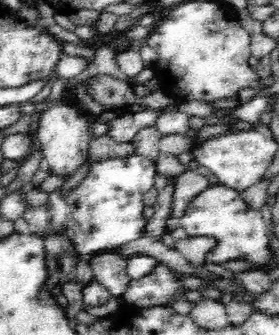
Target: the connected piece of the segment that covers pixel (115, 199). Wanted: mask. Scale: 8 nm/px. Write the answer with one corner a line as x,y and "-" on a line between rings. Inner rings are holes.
129,155
127,157
107,157
93,161
89,175
81,181
75,191
61,195
53,191
49,195
51,205
51,231
49,235
63,234
73,240
79,261
92,260
100,253
117,253
117,248
129,241
145,235
148,219
143,216
144,193
154,184
156,165
151,157

